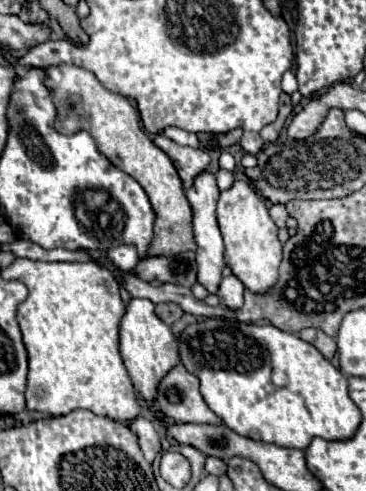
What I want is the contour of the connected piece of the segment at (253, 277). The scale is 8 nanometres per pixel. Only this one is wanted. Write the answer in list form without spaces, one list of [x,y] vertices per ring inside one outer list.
[[[235,181],[229,191],[221,191],[217,203],[217,223],[225,241],[225,263],[233,271],[233,275],[249,289],[251,293],[267,293],[277,283],[277,269],[281,263],[283,245],[277,239],[277,225],[269,217],[269,209],[259,197],[259,193],[247,181]]]

